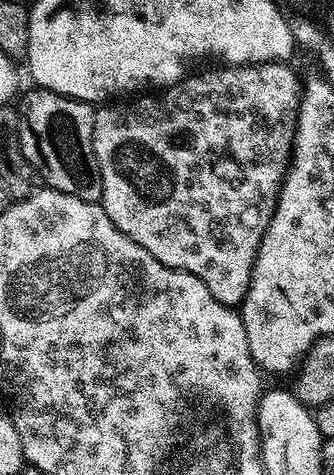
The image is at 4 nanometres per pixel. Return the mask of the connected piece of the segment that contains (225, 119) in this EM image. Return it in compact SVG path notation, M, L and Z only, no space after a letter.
M273 62L271 64L233 64L231 66L216 66L220 68L212 68L209 72L200 72L197 76L192 74L185 75L184 79L176 84L171 84L169 88L163 89L159 94L144 94L139 97L140 104L144 108L148 108L148 112L131 112L128 108L108 108L102 112L102 119L98 124L98 143L96 146L96 157L98 158L98 166L102 174L102 194L100 199L102 206L106 210L106 214L110 218L110 222L114 222L114 226L122 233L126 234L134 242L138 242L138 246L145 248L150 255L158 258L158 262L162 262L168 268L177 268L180 272L189 272L194 274L206 286L206 290L210 290L210 294L214 294L214 298L218 302L229 306L239 306L244 303L246 294L252 282L252 267L256 265L256 255L260 249L262 238L266 234L268 224L272 221L272 214L276 210L276 198L280 195L280 189L284 186L284 178L288 175L288 170L292 162L292 150L296 142L296 114L300 110L300 97L302 95L301 77L296 77L296 72L291 68L288 62Z

